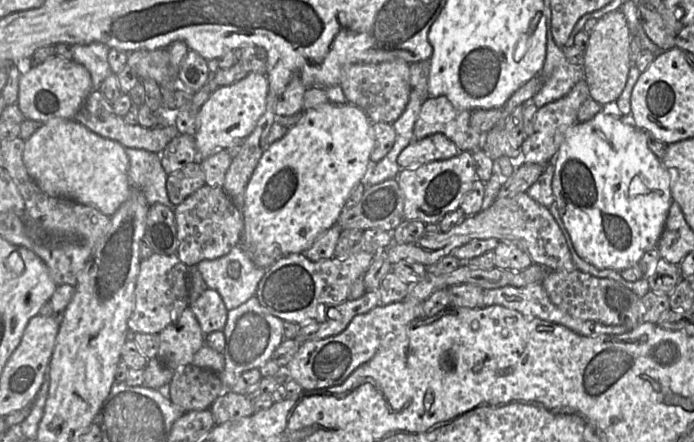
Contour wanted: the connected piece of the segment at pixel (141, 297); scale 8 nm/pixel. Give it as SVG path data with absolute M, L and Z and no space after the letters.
M153 253L140 262L135 286L135 305L128 329L136 333L159 334L177 320L190 304L189 267L175 255Z

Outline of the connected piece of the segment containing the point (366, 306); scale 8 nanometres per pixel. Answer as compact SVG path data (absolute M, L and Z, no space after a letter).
M367 291L358 299L346 300L338 306L329 308L326 315L320 312L316 321L301 325L300 331L294 339L304 343L338 335L347 328L355 316L367 313L379 305L382 305L380 293Z

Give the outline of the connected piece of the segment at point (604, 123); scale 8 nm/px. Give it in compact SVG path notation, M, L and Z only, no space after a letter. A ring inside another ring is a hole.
M604 109L591 120L576 123L567 130L564 141L553 162L555 170L552 180L552 190L555 203L563 224L571 238L574 249L580 258L598 269L615 270L619 273L626 268L637 265L645 252L656 248L672 202L671 173L648 147L646 132L634 126L631 121L621 116L615 116L611 114L608 109Z

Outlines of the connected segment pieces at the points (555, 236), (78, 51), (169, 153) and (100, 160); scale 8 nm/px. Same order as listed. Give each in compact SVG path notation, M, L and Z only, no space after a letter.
M526 192L513 197L497 198L489 208L482 209L474 216L466 216L460 224L447 232L424 236L412 243L393 243L385 253L392 265L408 261L428 267L473 239L489 238L520 248L529 255L534 264L546 268L549 272L571 272L577 269L565 238L549 209L533 200Z
M101 42L72 45L72 59L87 68L91 75L93 90L99 90L103 80L113 73L108 62L109 50L110 47Z
M189 134L176 136L160 151L161 165L167 174L180 170L191 162L201 164L202 160L196 148L195 138Z
M53 118L45 122L25 141L23 162L29 176L46 194L92 206L109 217L118 210L130 195L129 159L125 147L115 140L94 133L74 119Z

